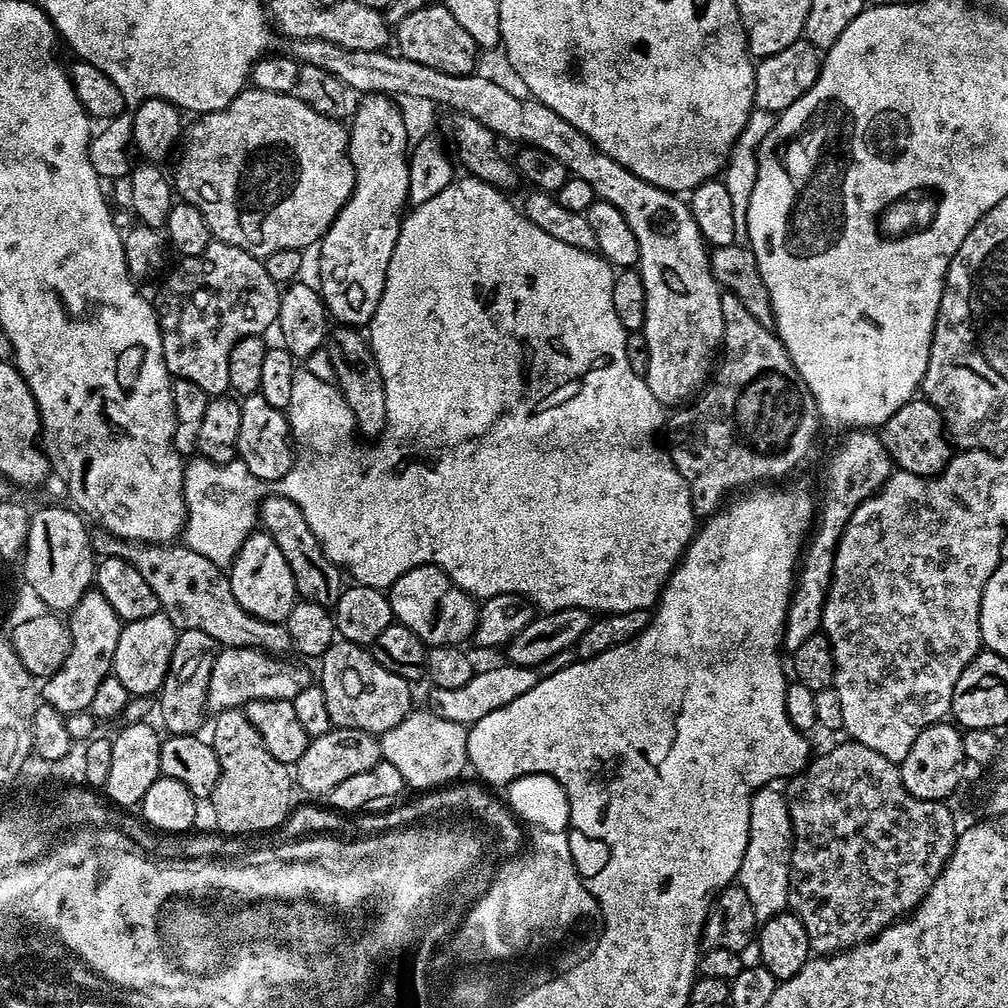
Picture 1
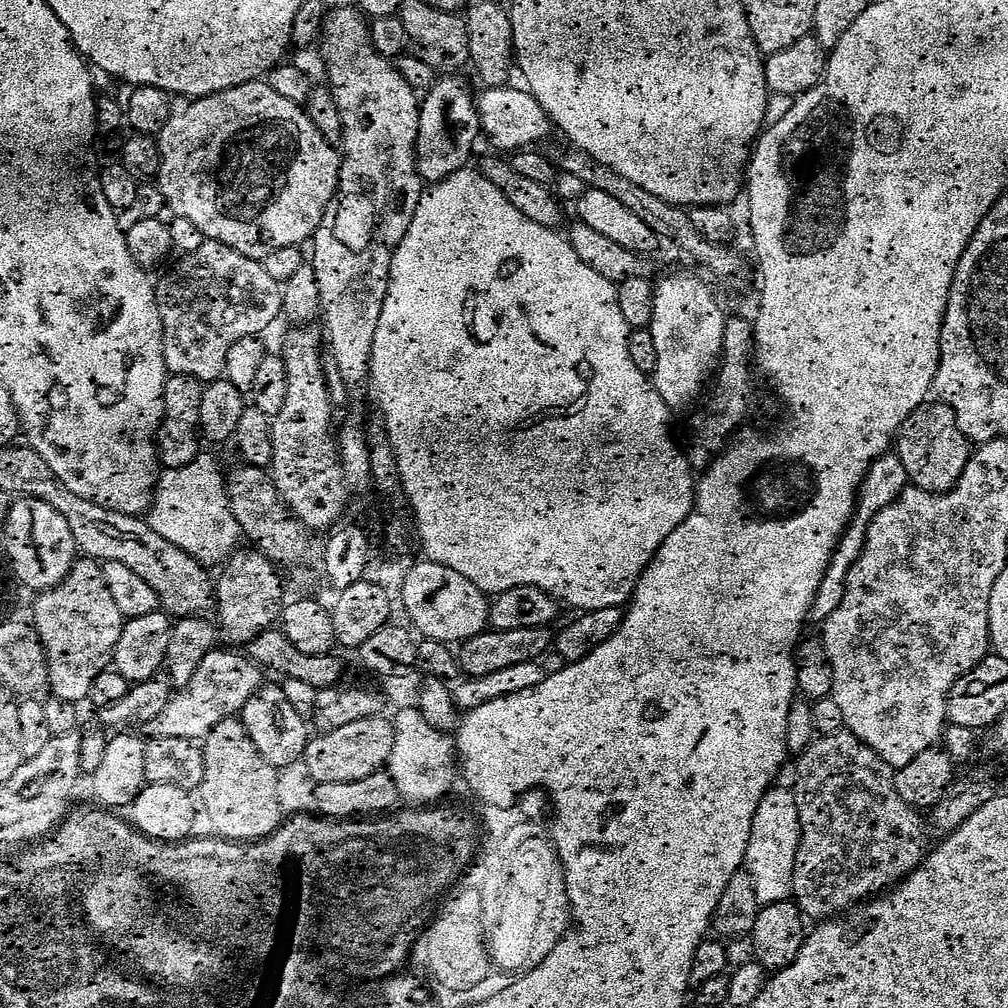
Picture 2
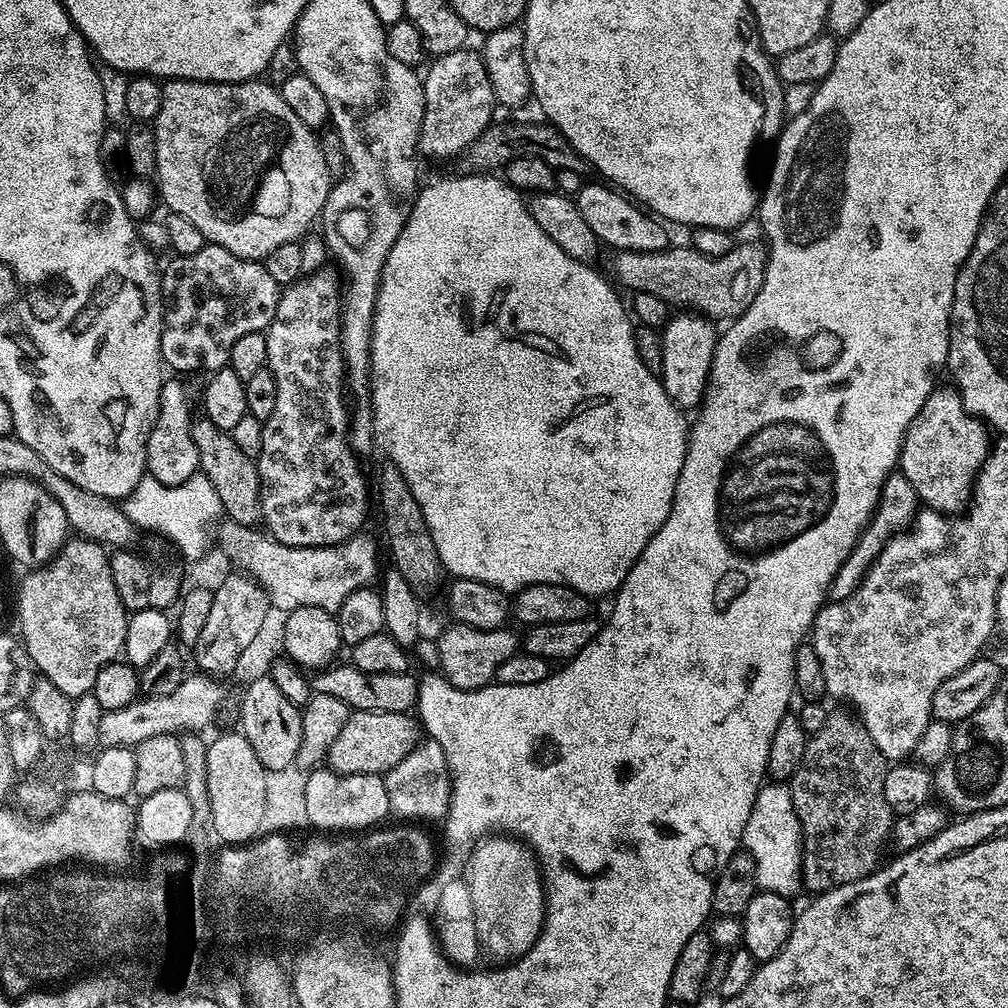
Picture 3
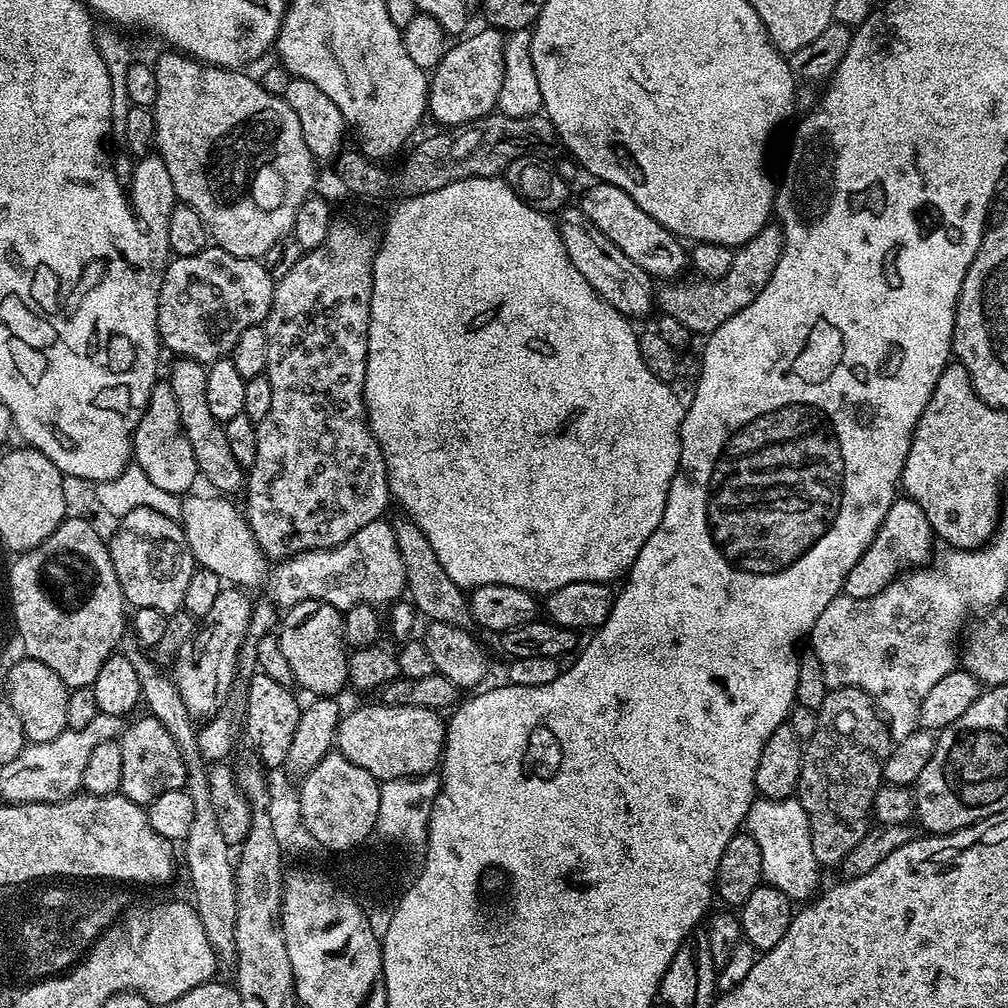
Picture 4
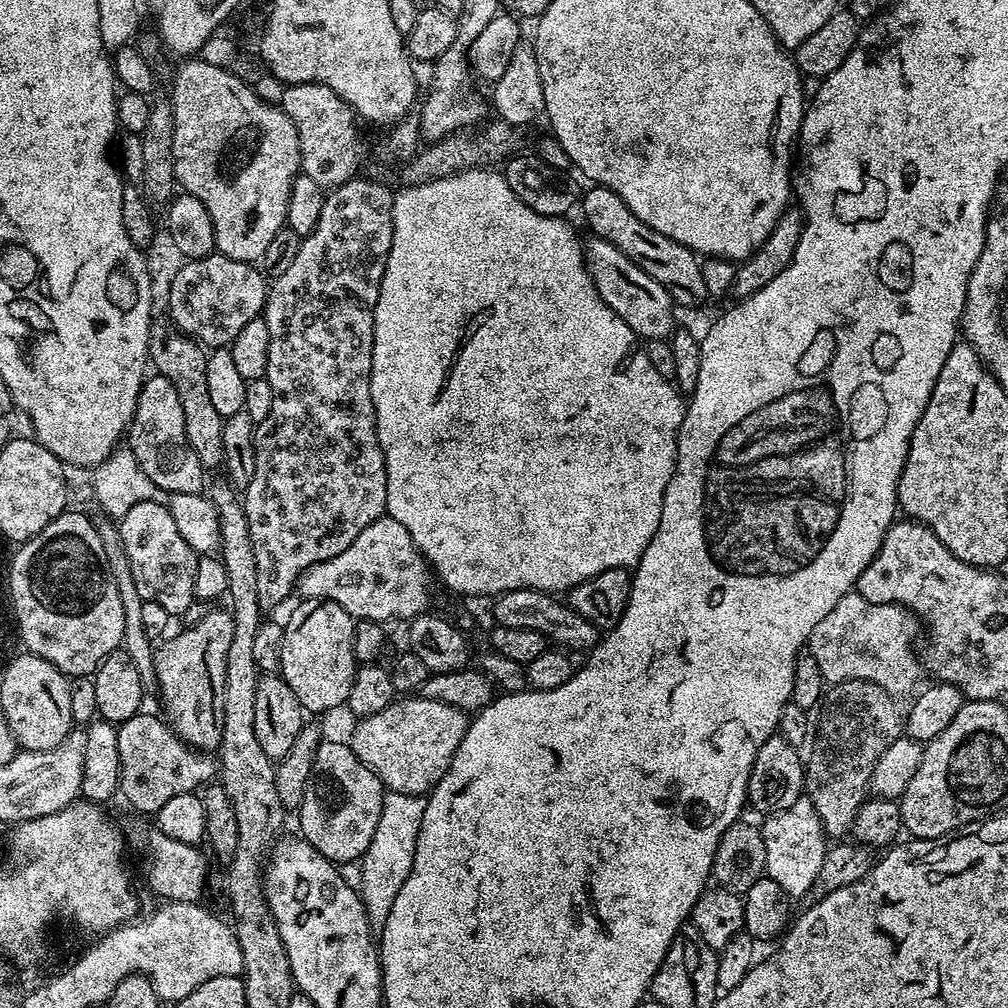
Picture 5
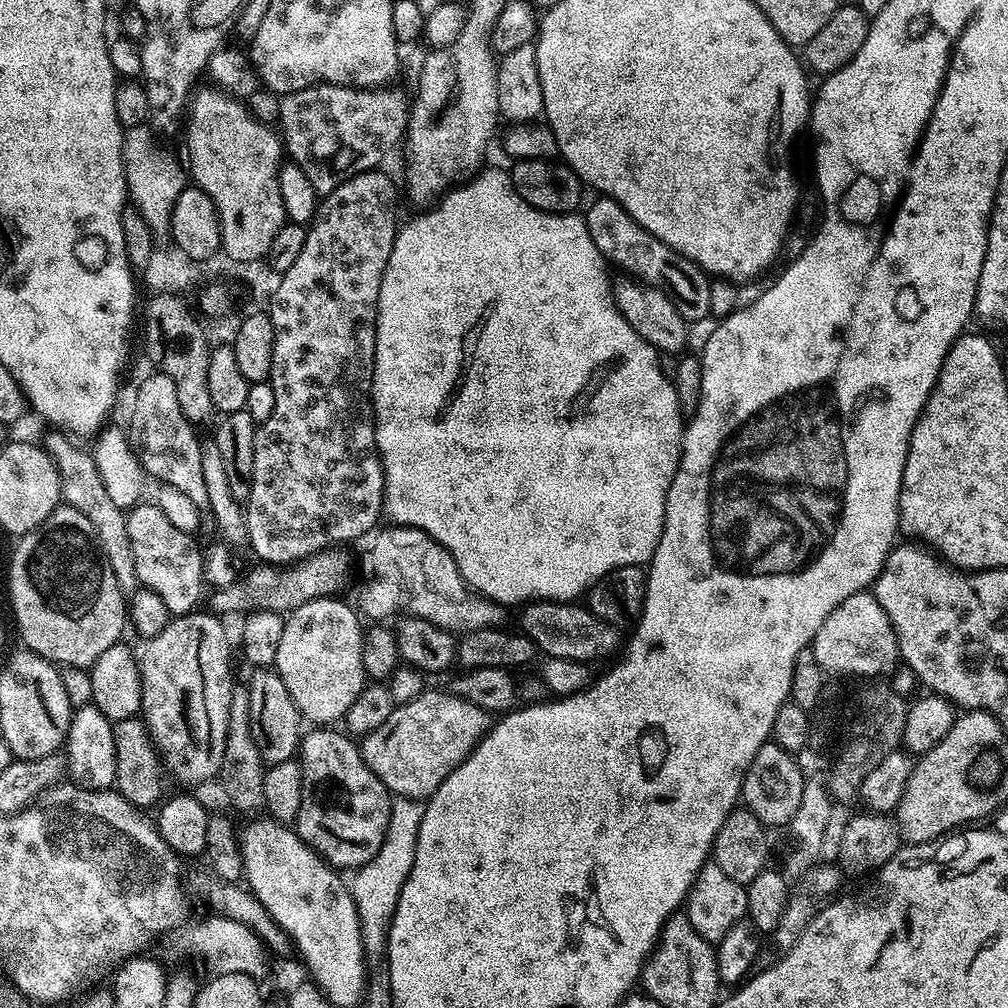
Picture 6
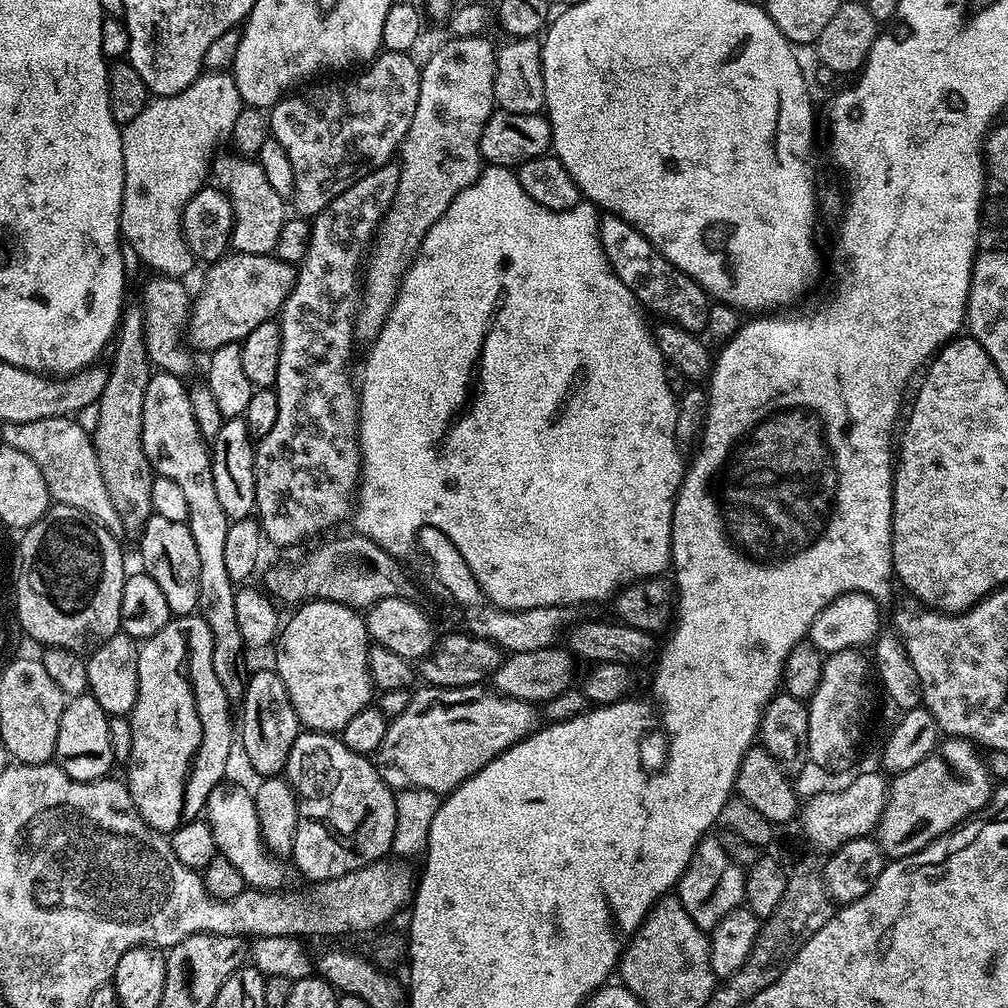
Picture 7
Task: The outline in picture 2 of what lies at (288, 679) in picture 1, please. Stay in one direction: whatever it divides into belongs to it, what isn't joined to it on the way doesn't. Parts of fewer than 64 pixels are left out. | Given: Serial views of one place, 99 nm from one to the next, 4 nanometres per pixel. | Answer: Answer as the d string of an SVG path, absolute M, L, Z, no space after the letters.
M214 648L211 652L202 658L198 669L190 678L190 682L181 690L175 691L164 709L156 714L155 718L147 721L147 735L149 737L176 737L186 738L187 740L199 741L208 735L208 732L217 725L218 722L224 720L228 716L237 715L242 705L245 704L247 698L262 686L264 678L261 678L261 669L253 662L248 660L245 655L234 653L234 650L219 650Z

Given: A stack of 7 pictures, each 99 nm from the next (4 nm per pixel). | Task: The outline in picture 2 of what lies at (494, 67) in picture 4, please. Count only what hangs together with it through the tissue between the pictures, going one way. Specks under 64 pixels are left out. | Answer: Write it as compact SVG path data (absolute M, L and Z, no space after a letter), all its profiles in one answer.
M456 74L433 79L420 100L420 117L416 135L416 173L421 181L434 185L469 163L468 155L481 135L480 115L473 89L468 89Z

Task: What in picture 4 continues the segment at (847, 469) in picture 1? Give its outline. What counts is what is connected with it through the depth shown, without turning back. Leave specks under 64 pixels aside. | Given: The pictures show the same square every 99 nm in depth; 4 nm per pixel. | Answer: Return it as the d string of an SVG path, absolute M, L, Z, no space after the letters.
M907 498L893 500L890 510L886 510L886 518L882 518L878 534L845 578L843 595L855 600L870 598L890 586L901 574L927 565L934 556L932 540L934 541L934 533L926 514L922 514L922 506Z

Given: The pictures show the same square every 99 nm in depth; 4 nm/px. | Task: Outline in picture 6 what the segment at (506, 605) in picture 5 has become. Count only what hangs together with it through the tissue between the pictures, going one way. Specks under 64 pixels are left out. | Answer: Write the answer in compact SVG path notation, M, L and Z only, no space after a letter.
M538 600L523 605L519 631L535 642L537 649L545 657L570 658L581 662L593 662L608 656L616 647L621 647L621 629L598 618L580 602L558 600Z

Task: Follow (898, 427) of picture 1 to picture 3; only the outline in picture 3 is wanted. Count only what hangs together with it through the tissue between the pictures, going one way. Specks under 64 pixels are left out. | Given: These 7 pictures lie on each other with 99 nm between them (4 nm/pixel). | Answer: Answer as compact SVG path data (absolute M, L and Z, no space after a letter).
M947 387L933 388L912 419L900 448L898 468L931 511L956 514L972 500L976 476L990 451L990 439L984 421L969 414L955 387Z

